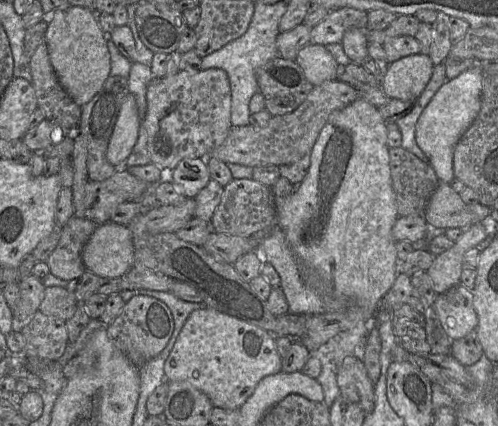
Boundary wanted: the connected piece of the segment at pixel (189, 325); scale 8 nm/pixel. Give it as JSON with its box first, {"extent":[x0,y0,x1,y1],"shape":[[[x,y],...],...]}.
{"extent":[164,306,281,409],"shape":[[[202,306],[187,318],[164,364],[167,381],[183,381],[204,393],[214,407],[239,409],[266,376],[281,372],[275,336],[255,325]]]}

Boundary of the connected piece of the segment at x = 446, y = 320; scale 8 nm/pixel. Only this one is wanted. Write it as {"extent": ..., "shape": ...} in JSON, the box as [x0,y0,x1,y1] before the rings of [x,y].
{"extent":[434,283,478,341],"shape":[[[461,283],[438,294],[434,309],[450,341],[464,337],[475,330],[478,316],[473,307],[474,295]]]}

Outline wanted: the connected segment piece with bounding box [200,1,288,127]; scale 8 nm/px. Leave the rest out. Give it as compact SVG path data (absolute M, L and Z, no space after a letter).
M285 1L274 4L254 3L254 13L244 35L230 42L220 50L201 59L200 70L218 68L224 70L229 78L231 88L231 125L233 127L249 124L249 101L259 92L256 71L269 61L279 56L276 39L279 35L279 22L287 9Z

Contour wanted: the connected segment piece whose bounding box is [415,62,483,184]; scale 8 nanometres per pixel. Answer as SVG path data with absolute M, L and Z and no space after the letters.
M476 62L476 65L442 84L417 122L415 132L417 145L428 157L440 182L450 184L455 178L453 169L454 148L480 112L482 83L482 68Z

